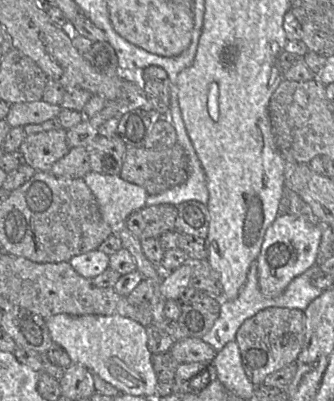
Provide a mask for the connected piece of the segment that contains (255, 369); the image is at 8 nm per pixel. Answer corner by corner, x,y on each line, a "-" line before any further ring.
268,307
246,319
236,333
236,342
240,349
242,366
249,380
255,385
263,384
264,379
285,366
296,361
305,335
305,313
299,309

